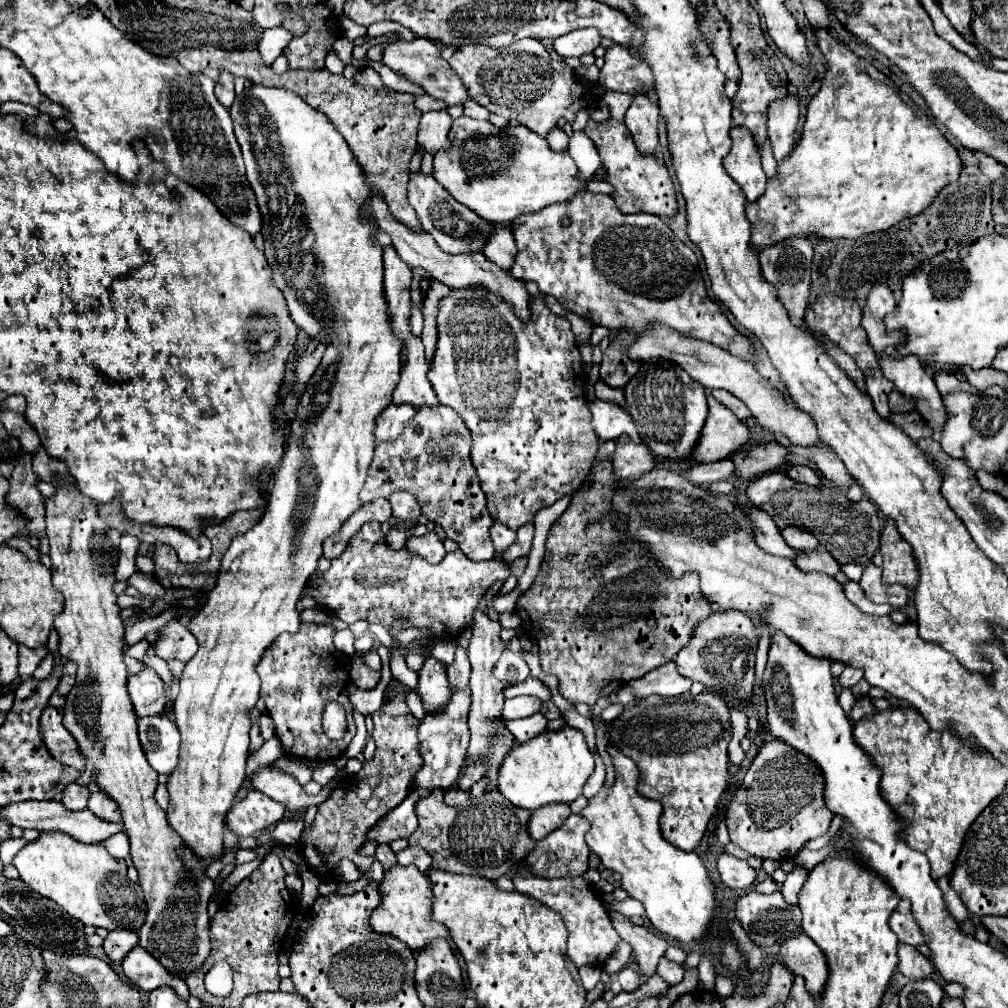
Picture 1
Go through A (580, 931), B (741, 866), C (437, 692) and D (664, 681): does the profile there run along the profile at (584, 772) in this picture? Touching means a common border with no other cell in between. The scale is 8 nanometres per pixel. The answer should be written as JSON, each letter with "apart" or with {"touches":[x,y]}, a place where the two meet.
{"A":"apart","B":"apart","C":"apart","D":"apart"}

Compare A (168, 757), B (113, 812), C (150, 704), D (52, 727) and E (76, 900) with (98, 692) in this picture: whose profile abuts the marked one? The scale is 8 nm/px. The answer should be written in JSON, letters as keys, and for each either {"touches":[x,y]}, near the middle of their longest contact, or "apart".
{"A":{"touches":[143,750]},"B":{"touches":[113,799]},"C":{"touches":[130,699]},"D":{"touches":[73,737]},"E":{"touches":[144,905]}}

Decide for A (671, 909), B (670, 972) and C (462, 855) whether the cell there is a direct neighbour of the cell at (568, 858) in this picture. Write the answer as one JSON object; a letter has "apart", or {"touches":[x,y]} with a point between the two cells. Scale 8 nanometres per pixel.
{"A":{"touches":[588,831]},"B":"apart","C":{"touches":[529,852]}}

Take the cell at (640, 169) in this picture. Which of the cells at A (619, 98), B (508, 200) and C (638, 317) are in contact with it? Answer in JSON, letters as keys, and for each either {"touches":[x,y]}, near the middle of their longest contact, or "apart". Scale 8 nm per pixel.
{"A":{"touches":[616,119]},"B":{"touches":[605,171]},"C":{"touches":[635,212]}}

